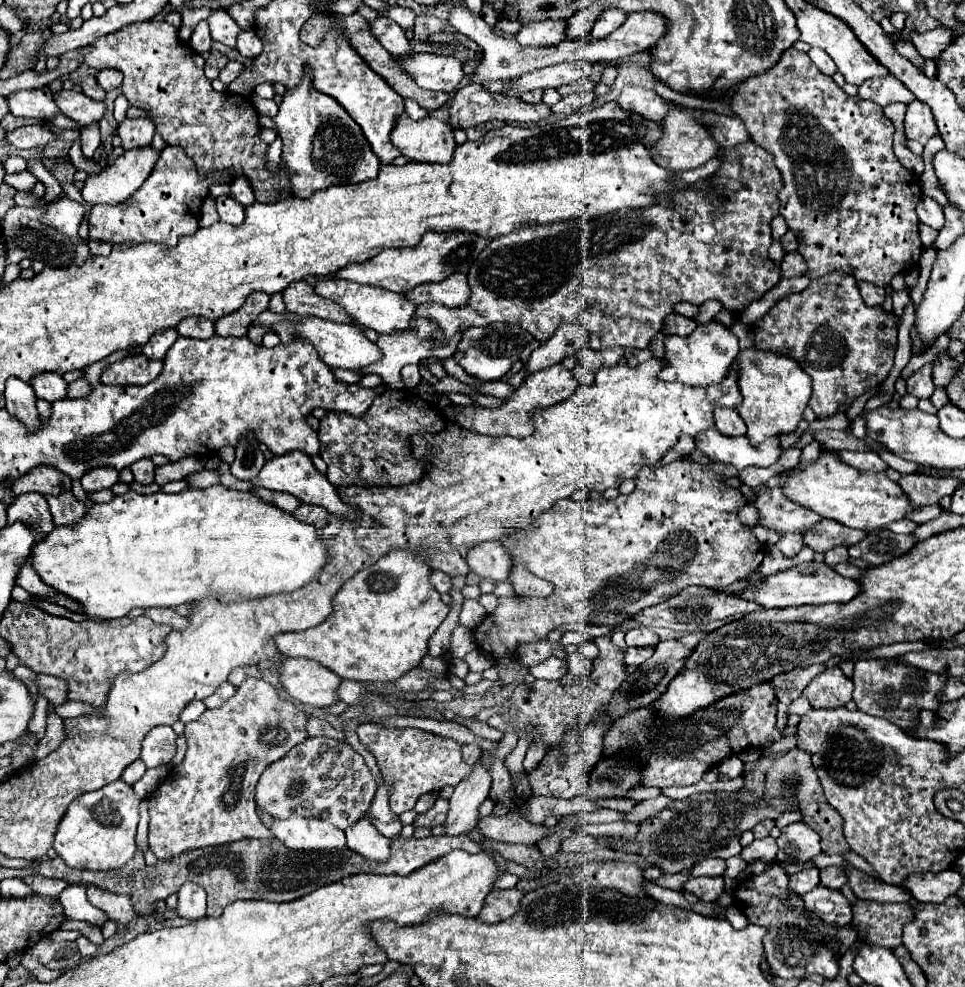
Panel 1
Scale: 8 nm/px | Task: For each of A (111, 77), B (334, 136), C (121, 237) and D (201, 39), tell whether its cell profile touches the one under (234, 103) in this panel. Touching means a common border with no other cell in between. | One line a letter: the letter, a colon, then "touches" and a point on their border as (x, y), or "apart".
A: touches (117, 70)
B: touches (289, 180)
C: touches (195, 165)
D: touches (193, 48)

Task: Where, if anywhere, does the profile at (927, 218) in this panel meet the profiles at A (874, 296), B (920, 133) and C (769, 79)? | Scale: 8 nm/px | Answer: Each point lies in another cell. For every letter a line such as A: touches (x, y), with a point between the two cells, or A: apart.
A: apart
B: apart
C: touches (915, 209)

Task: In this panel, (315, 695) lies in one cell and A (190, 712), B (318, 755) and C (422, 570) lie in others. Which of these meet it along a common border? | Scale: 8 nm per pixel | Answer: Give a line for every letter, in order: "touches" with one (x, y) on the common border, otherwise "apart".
A: apart
B: apart
C: touches (318, 663)

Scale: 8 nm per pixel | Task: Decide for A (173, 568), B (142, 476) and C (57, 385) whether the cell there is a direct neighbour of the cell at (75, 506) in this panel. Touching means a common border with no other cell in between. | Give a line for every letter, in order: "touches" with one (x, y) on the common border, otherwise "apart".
A: touches (73, 523)
B: apart
C: apart

